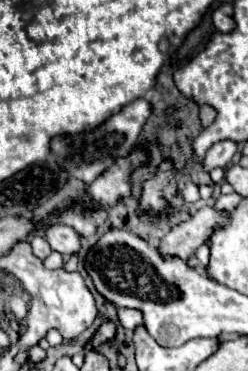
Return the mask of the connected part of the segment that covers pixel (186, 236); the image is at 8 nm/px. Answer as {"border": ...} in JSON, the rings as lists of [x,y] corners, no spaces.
{"border":[[[206,205],[196,211],[188,221],[172,227],[160,243],[164,255],[178,255],[182,259],[190,257],[202,243],[210,243],[210,237],[216,229],[230,223],[232,211],[218,211],[214,205]]]}

